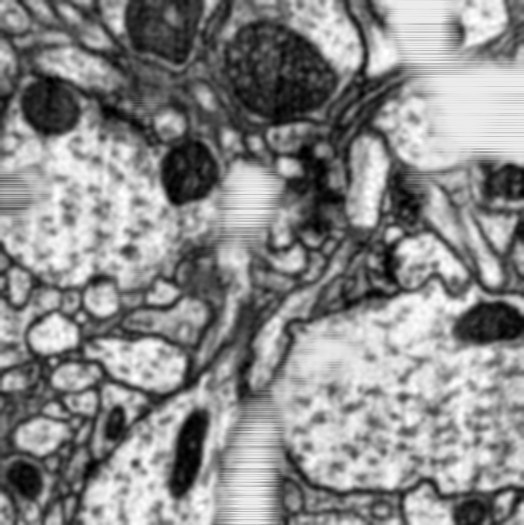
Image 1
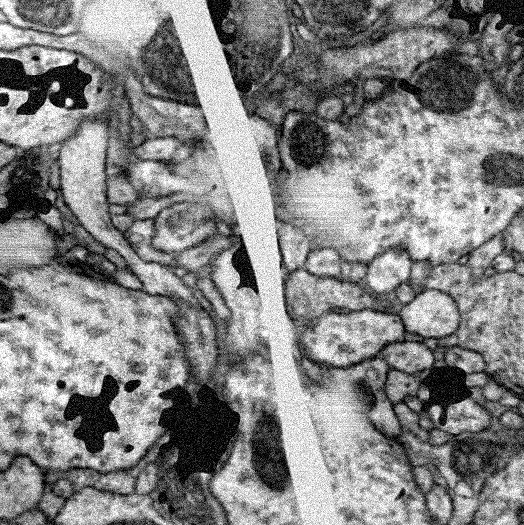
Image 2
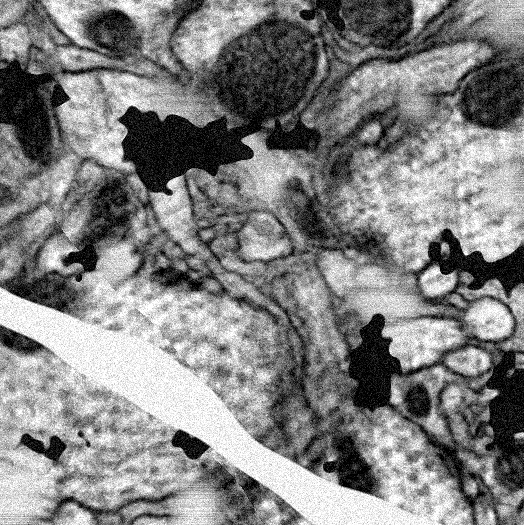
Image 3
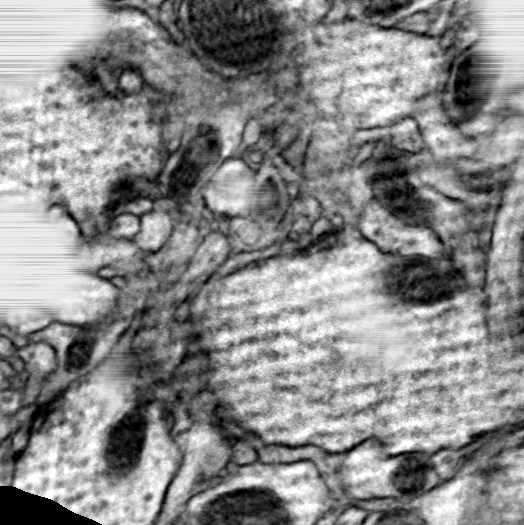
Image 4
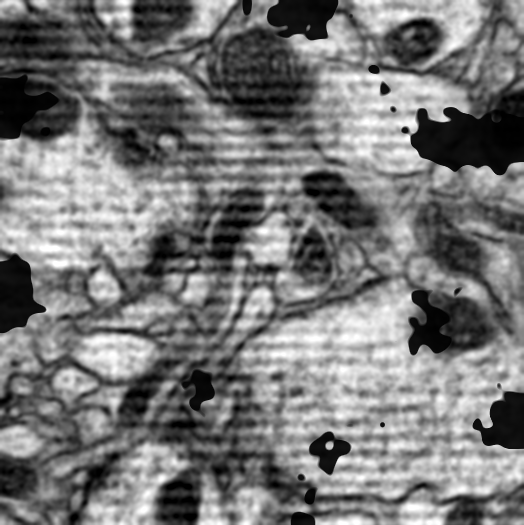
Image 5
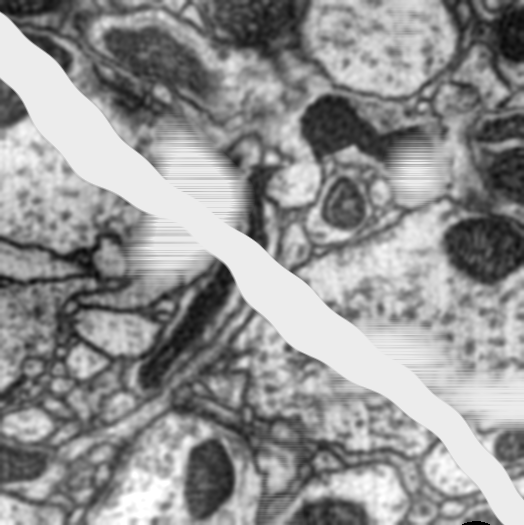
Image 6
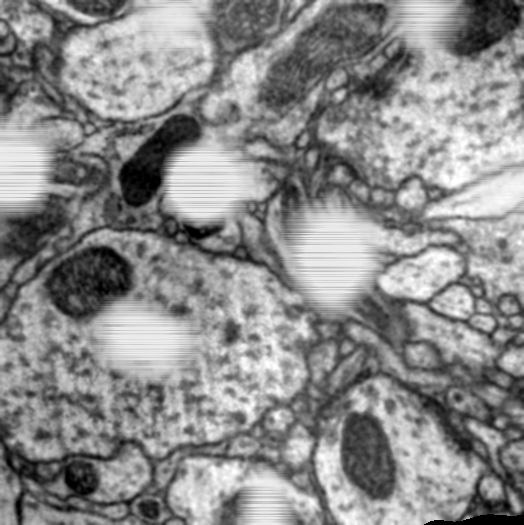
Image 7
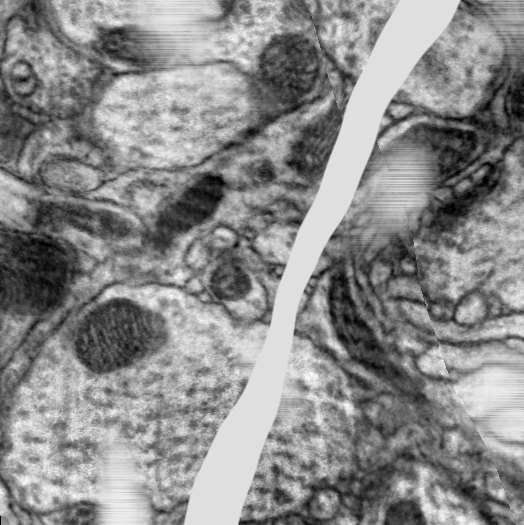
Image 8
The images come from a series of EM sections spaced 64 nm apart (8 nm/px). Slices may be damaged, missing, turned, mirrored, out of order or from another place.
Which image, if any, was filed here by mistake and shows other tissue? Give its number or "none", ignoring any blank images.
none

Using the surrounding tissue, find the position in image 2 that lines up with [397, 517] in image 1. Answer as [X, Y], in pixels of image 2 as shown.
[44, 491]

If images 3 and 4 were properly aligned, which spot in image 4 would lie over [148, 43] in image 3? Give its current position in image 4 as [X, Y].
[358, 1]

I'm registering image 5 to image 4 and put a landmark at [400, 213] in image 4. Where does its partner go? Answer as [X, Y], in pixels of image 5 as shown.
[445, 257]

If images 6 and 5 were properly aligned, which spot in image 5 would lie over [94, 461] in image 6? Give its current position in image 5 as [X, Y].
[70, 485]

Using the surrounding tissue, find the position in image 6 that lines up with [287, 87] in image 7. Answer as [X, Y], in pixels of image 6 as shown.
[209, 97]

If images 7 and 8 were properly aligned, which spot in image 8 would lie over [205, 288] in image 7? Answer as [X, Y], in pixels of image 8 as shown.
[224, 347]

